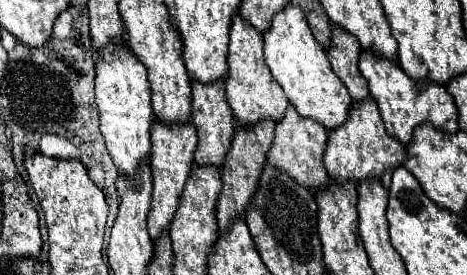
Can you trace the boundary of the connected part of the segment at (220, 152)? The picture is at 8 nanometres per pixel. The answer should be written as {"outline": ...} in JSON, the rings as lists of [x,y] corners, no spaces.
{"outline":[[[217,80],[217,82],[191,82],[193,88],[193,96],[191,96],[191,122],[197,128],[197,148],[195,148],[195,162],[197,164],[215,164],[217,168],[221,168],[221,164],[225,162],[227,150],[231,146],[231,138],[233,138],[233,112],[227,104],[225,98],[225,80]]]}

